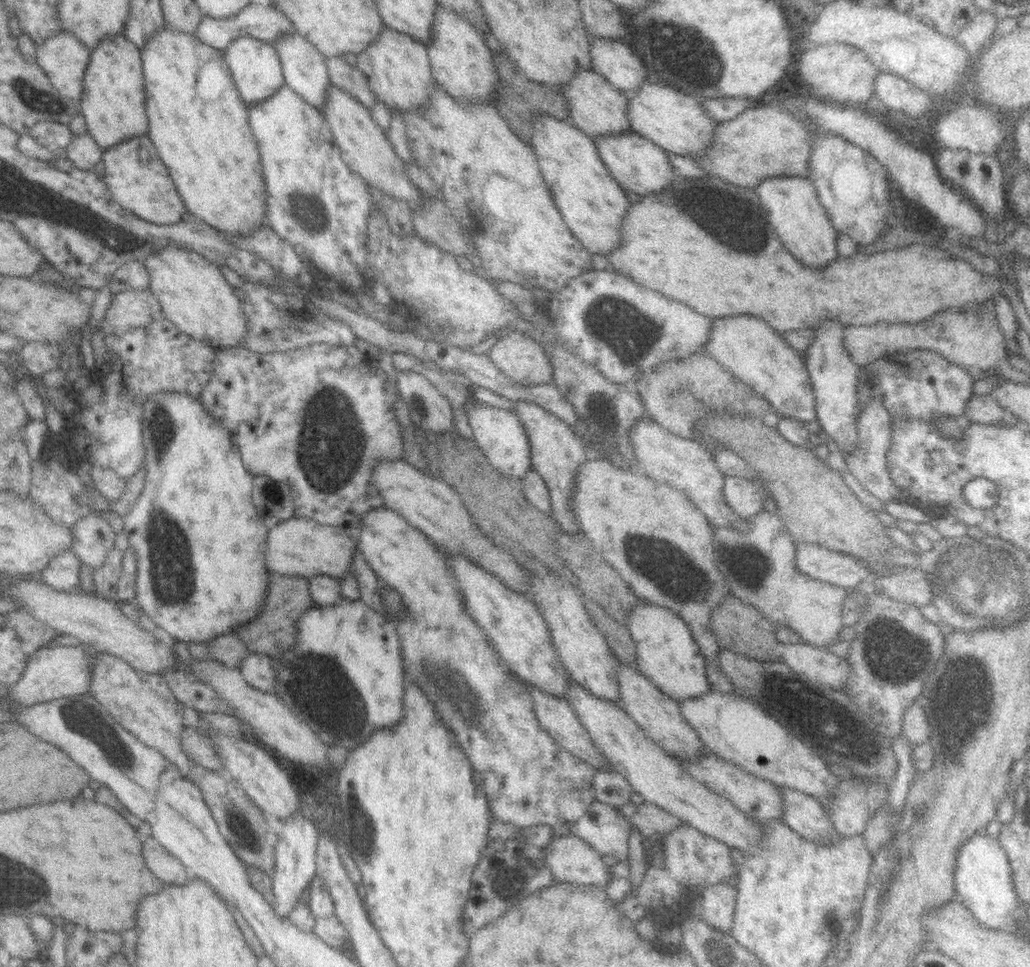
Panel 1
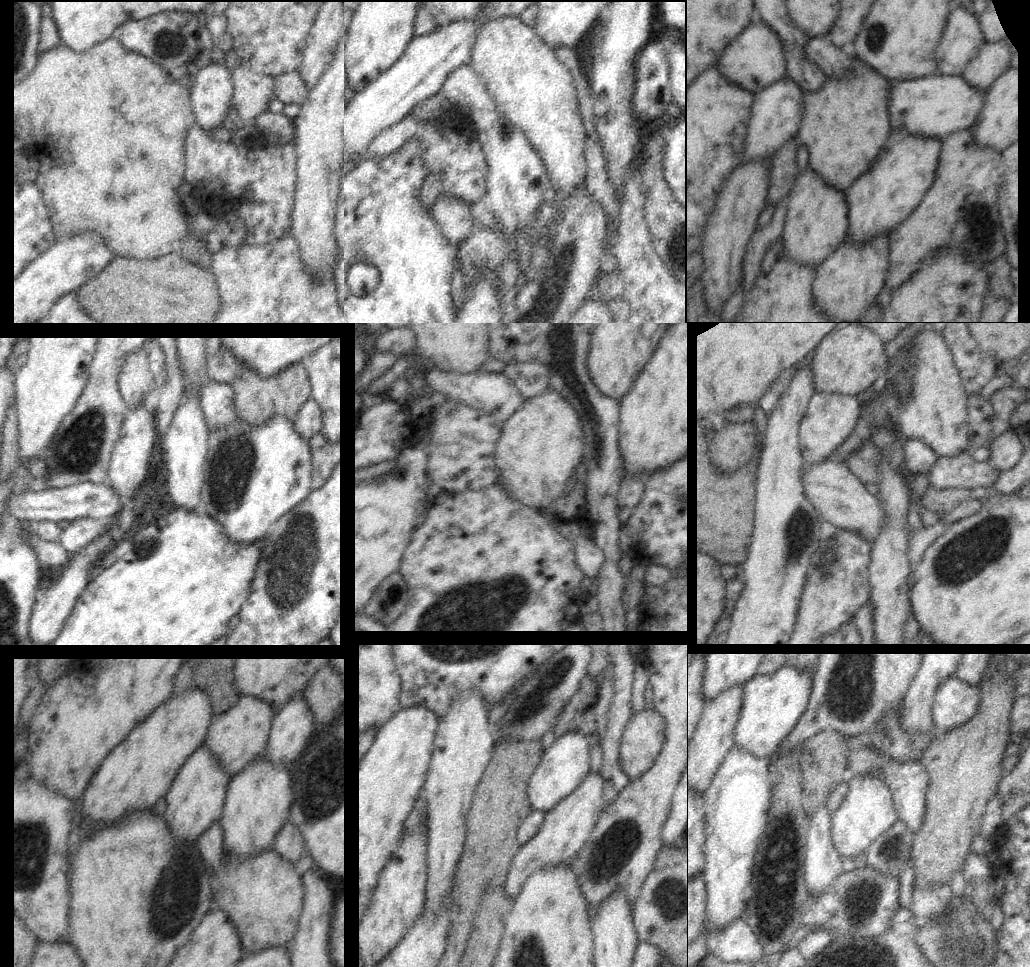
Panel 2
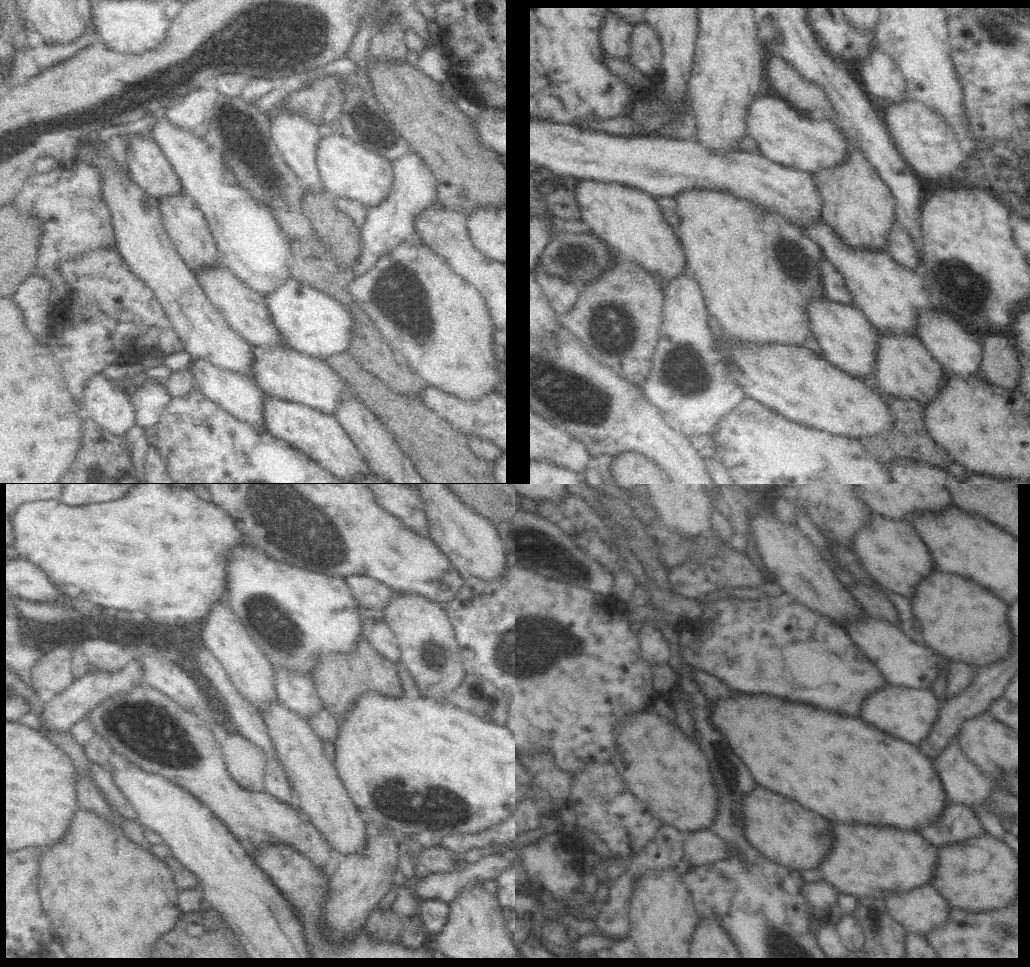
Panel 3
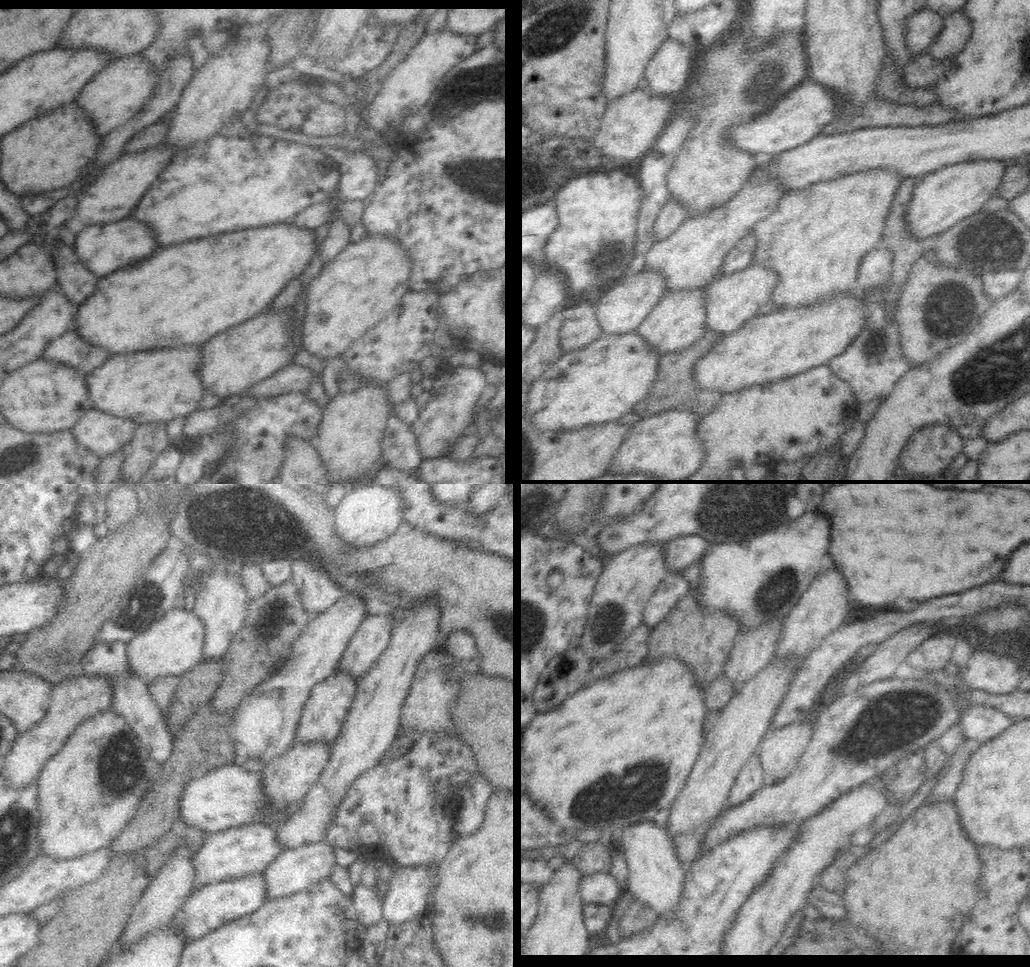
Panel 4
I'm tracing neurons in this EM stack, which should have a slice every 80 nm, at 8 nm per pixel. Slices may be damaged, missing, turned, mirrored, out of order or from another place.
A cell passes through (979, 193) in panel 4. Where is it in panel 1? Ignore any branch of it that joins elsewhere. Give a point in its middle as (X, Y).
(764, 362)

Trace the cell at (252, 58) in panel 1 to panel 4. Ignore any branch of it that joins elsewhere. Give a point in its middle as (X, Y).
(102, 247)

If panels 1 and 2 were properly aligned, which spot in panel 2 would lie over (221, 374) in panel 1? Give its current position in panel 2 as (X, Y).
(481, 492)

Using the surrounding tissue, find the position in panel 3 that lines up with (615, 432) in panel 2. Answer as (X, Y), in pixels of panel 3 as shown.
(744, 764)

